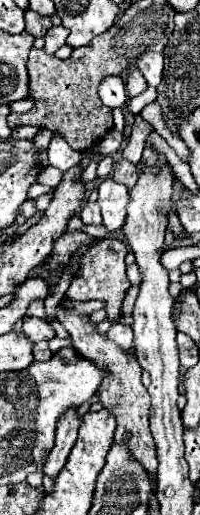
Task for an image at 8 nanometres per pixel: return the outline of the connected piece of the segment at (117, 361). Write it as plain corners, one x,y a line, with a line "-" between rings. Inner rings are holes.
57,309
55,317
67,329
67,333
73,339
73,347
77,351
81,351
83,357
89,357
91,361
97,361
97,365
101,365
101,369
109,369
109,377
101,383
101,389
99,389
99,401
103,403
103,407
107,411
111,411
115,415
115,421
117,421
115,441
123,443
131,451
131,455
151,475
157,475
155,443
153,443
153,437
151,437
151,431
149,431
151,399
149,399
147,389
141,383
141,367
139,367
137,359
129,357
129,353
125,353
125,349
121,349
119,345
113,345
113,341
109,341
105,337
105,333
99,333
97,325
89,321
89,315

